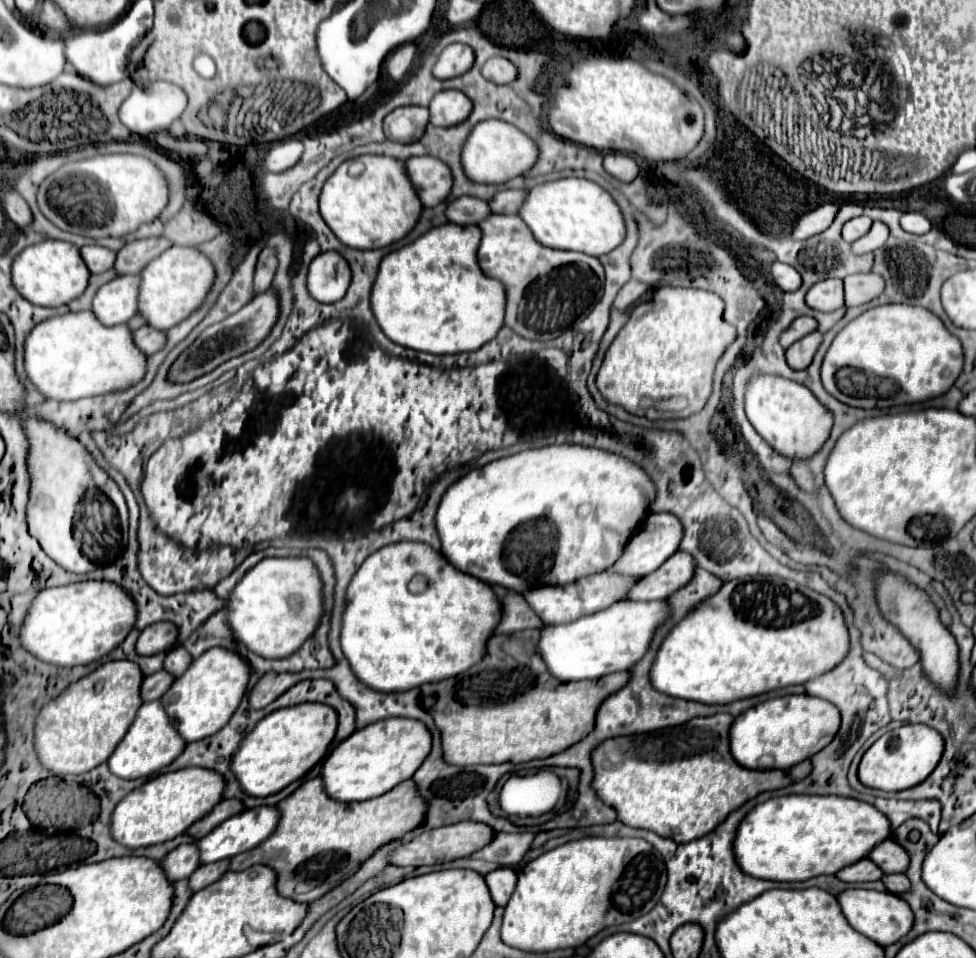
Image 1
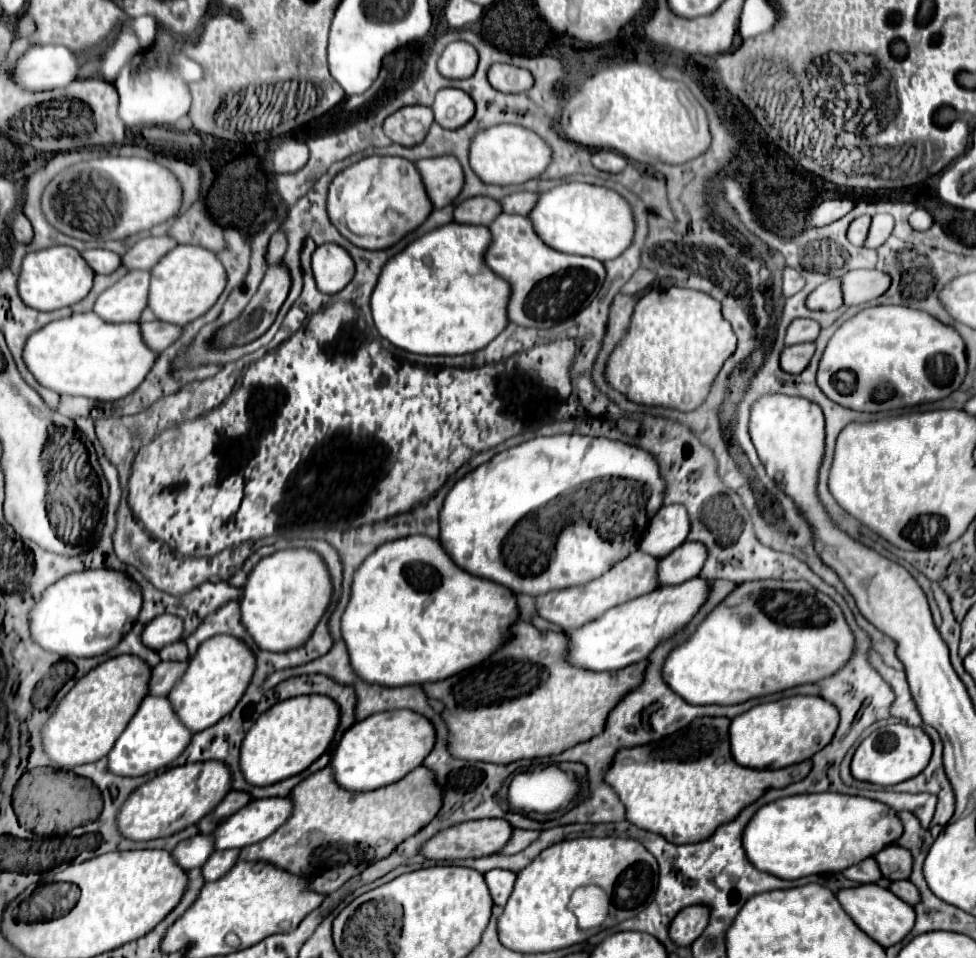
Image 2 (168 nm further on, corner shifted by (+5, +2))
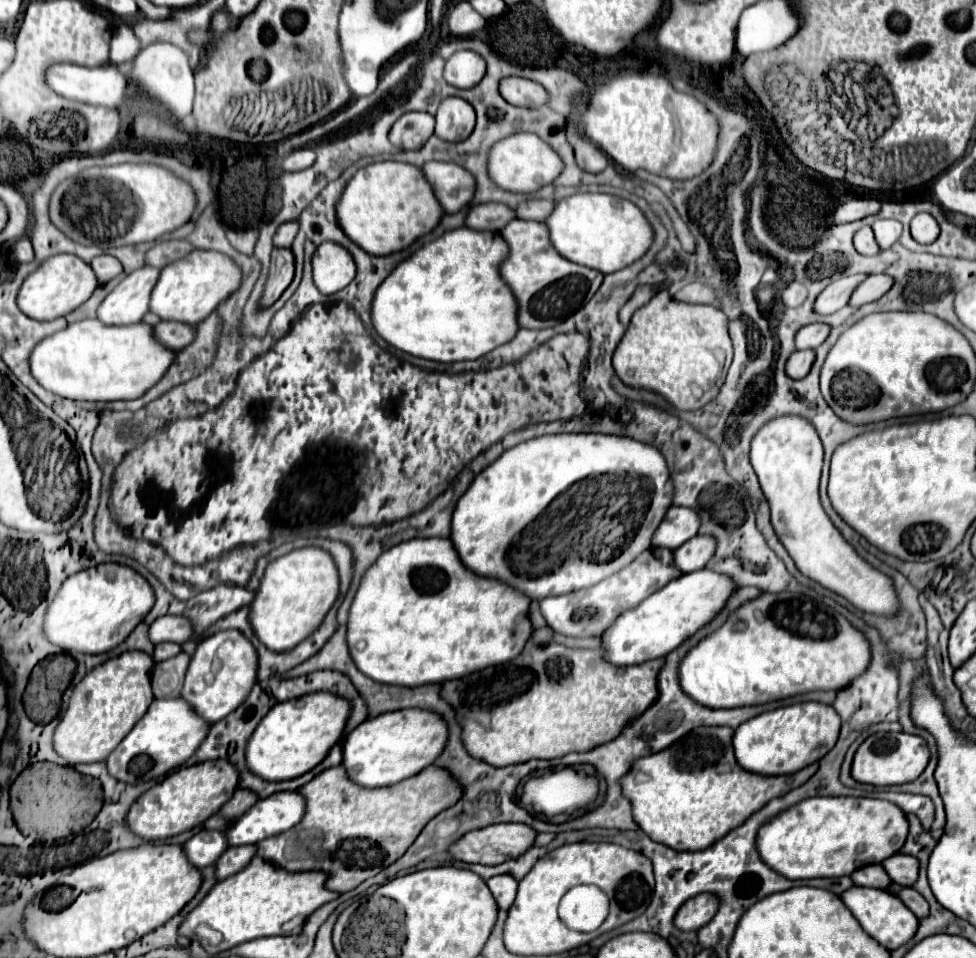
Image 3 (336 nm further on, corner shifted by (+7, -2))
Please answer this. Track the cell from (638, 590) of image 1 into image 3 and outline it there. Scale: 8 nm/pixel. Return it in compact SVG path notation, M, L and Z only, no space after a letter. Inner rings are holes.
M694 536L686 544L674 550L674 566L682 572L696 572L706 568L708 560L716 550L716 540L712 536Z

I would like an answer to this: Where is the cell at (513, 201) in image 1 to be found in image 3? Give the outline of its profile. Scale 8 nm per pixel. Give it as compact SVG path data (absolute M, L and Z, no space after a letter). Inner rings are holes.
M538 198L526 200L516 208L516 218L544 222L546 216L552 212L552 208L554 208L554 200L538 200Z

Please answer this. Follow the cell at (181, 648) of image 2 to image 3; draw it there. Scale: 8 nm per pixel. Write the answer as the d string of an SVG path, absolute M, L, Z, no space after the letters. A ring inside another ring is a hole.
M170 642L158 644L154 648L154 662L162 662L162 660L168 660L168 658L174 658L180 652L182 652L182 648L178 644L170 644Z

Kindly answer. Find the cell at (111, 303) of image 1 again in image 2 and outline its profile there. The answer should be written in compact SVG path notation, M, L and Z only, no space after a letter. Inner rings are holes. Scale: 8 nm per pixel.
M130 270L98 296L94 312L106 322L138 322L148 304L148 284L150 270Z

